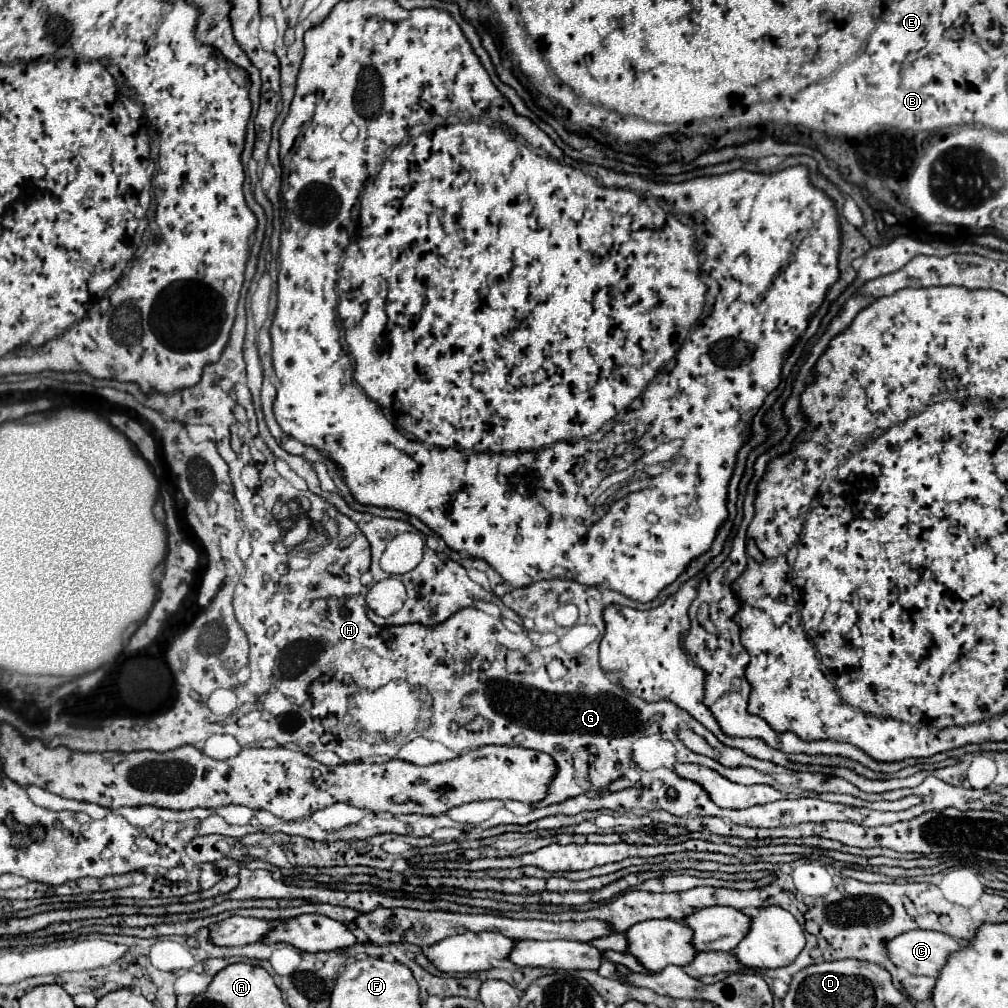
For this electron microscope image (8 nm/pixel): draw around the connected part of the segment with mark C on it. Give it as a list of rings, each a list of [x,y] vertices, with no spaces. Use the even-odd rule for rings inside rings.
[[[905,931],[885,943],[887,955],[895,967],[913,975],[935,977],[947,961],[947,953],[961,949],[963,943],[955,937],[935,931]]]

